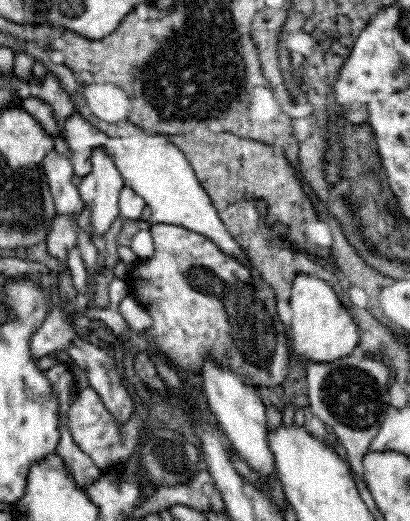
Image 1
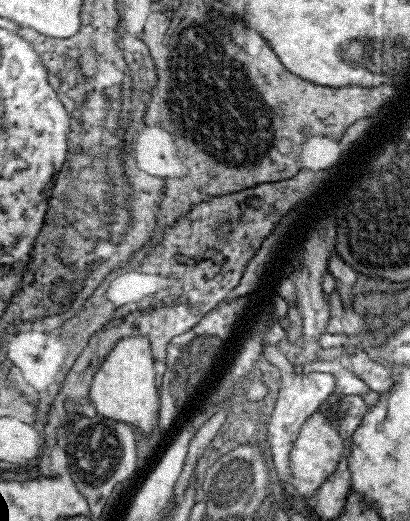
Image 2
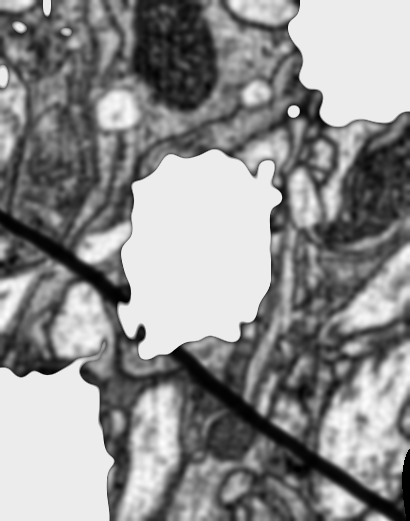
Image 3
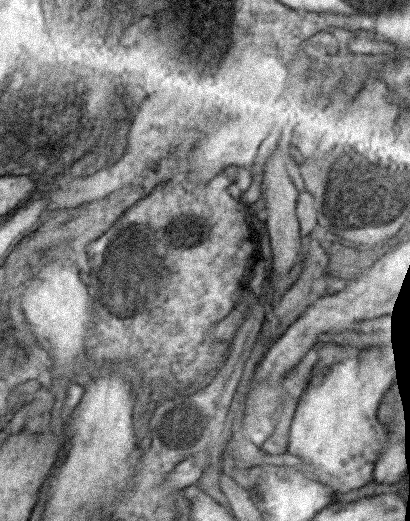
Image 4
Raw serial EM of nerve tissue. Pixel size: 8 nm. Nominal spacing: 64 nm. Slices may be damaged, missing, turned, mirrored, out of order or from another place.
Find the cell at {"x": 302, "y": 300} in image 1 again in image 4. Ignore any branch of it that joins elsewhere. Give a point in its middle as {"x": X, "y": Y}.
{"x": 57, "y": 311}

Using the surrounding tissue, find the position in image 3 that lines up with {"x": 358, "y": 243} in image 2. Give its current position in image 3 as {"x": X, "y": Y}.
{"x": 363, "y": 209}

